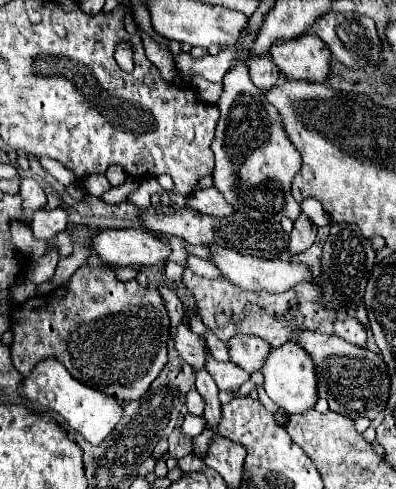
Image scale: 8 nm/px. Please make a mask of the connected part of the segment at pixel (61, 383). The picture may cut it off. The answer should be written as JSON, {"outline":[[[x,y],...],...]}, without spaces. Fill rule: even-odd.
{"outline":[[[42,360],[32,370],[32,374],[24,378],[22,390],[30,402],[38,402],[50,410],[56,410],[60,416],[64,416],[68,426],[80,432],[90,444],[100,444],[122,418],[120,400],[114,400],[112,396],[106,396],[104,392],[96,392],[94,388],[74,380],[58,360]]]}

